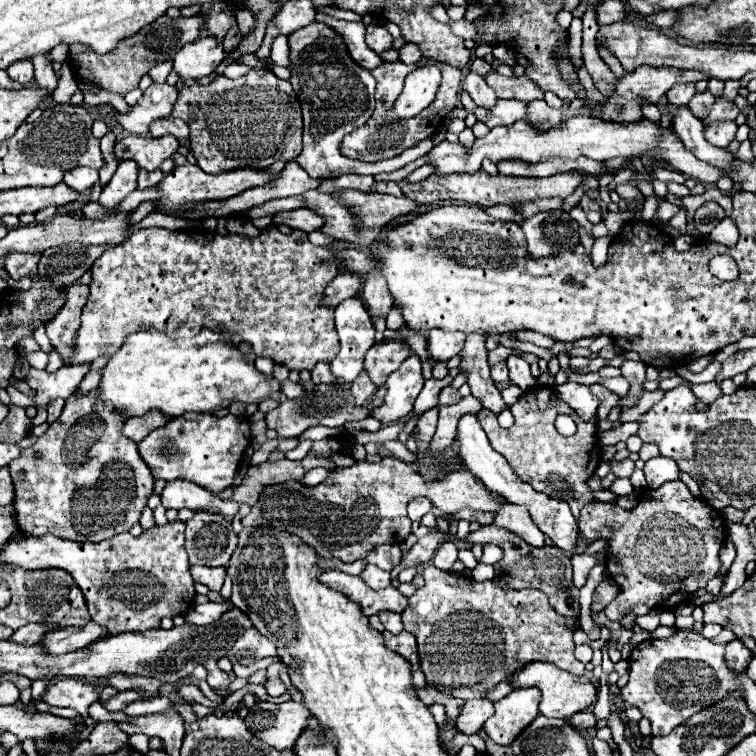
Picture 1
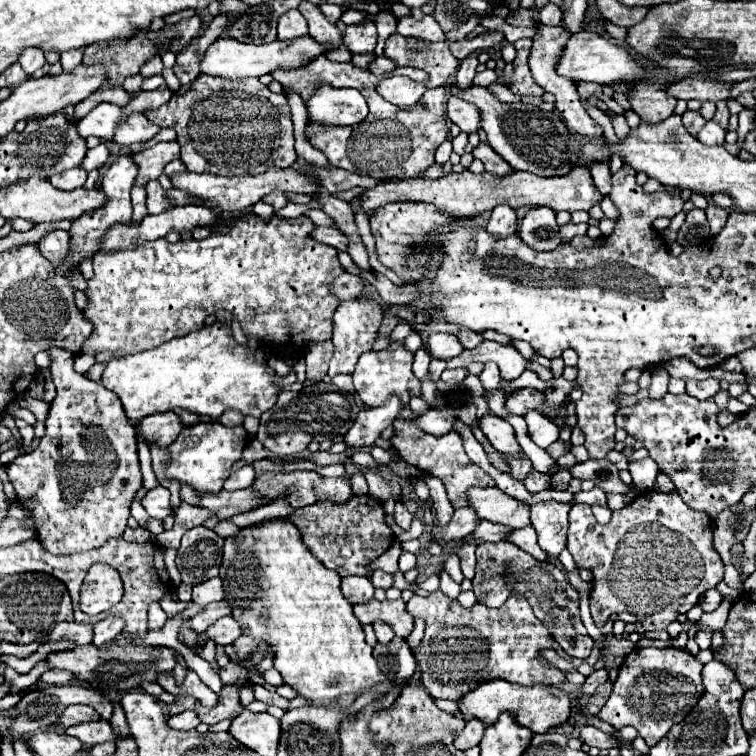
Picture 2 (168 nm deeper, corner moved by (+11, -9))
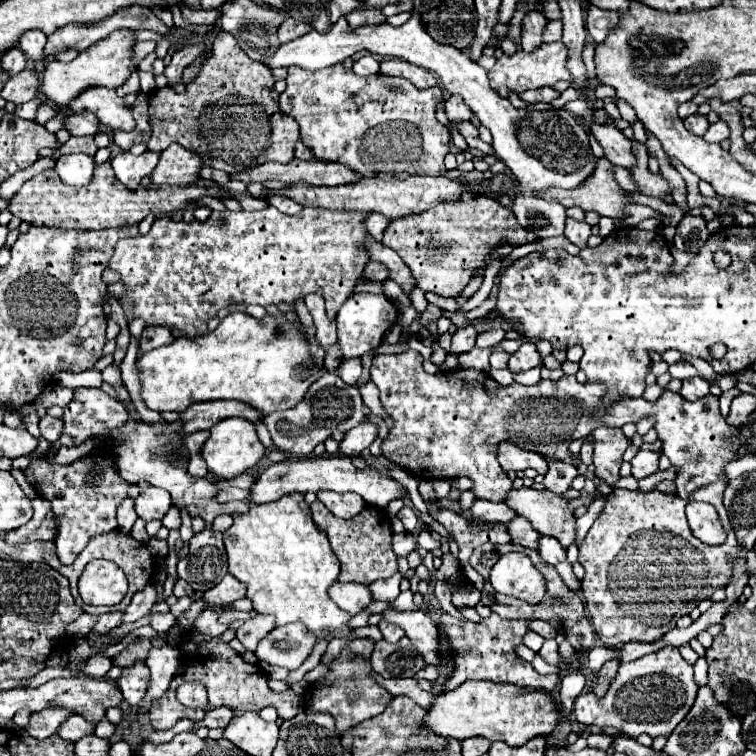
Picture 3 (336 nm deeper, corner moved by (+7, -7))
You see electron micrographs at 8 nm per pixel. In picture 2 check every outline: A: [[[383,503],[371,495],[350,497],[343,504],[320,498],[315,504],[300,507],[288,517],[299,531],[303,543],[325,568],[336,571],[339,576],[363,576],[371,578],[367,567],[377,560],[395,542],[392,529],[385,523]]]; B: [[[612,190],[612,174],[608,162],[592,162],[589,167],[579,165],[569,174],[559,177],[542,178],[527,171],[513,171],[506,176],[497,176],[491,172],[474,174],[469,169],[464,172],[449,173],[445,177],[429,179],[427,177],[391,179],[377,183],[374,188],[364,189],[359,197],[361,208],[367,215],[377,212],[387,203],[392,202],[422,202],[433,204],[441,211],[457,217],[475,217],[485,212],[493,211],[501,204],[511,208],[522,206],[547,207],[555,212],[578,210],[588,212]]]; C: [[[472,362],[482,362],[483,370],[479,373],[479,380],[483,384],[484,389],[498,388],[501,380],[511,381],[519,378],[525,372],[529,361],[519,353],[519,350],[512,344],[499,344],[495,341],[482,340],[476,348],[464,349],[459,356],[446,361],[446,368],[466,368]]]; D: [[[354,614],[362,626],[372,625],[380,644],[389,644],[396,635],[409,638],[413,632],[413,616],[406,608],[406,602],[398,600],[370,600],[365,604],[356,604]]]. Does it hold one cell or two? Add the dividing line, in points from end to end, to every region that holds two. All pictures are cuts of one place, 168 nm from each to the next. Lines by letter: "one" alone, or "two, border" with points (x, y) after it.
A: one
B: two, border (588, 167), (594, 186), (602, 196)
C: two, border (484, 365), (487, 362), (493, 362), (498, 367), (499, 375), (502, 379)
D: two, border (372, 625), (377, 620), (384, 621), (395, 634)

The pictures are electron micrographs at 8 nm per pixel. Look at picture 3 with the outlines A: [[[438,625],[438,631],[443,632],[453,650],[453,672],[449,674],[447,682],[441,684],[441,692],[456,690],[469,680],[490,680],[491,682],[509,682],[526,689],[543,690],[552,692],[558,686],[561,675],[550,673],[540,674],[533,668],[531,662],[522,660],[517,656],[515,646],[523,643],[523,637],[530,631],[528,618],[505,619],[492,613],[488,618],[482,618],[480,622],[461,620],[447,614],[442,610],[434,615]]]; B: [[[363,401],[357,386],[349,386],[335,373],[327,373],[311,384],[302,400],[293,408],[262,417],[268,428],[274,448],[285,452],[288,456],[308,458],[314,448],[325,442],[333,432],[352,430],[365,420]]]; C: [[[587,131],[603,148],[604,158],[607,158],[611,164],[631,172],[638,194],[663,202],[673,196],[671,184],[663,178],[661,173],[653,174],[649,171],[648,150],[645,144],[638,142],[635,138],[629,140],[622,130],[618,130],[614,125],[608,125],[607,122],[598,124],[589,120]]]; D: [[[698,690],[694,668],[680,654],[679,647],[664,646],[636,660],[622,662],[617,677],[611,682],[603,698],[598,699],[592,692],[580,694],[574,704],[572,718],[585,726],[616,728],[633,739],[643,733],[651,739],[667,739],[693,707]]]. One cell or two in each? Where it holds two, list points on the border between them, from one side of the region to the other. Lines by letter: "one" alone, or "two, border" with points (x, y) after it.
A: one
B: one
C: two, border (630, 140), (629, 146), (633, 157), (633, 164), (628, 170)
D: one

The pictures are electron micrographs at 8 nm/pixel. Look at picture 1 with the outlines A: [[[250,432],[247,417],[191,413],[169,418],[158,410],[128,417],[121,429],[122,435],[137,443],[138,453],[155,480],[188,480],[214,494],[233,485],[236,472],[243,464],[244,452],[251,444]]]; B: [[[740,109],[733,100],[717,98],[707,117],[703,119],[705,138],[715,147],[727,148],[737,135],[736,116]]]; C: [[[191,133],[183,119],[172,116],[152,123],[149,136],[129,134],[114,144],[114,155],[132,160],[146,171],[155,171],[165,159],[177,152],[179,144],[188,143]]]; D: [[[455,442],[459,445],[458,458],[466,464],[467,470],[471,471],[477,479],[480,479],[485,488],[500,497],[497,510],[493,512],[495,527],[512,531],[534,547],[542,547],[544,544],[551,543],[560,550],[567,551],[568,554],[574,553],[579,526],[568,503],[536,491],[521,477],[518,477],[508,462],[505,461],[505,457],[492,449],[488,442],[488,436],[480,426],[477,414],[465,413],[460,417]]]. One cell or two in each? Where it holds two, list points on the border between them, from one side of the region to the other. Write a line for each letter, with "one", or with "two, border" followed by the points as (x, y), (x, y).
A: two, border (169, 420), (161, 426), (154, 428), (137, 444)
B: two, border (734, 121), (714, 121), (705, 128)
C: two, border (149, 136), (159, 137), (163, 134), (171, 134), (179, 143)
D: two, border (500, 499), (506, 499), (521, 506), (548, 542)

